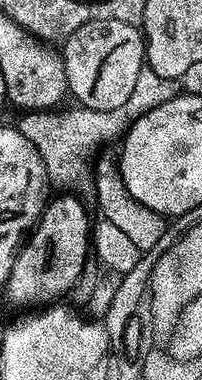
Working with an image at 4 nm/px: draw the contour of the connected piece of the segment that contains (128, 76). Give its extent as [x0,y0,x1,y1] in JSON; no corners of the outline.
[60,18,146,112]

